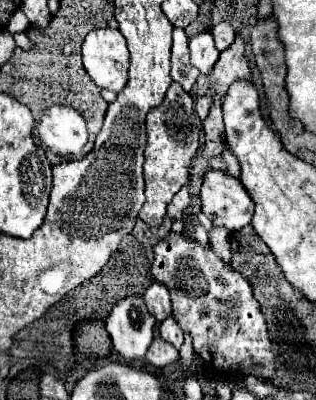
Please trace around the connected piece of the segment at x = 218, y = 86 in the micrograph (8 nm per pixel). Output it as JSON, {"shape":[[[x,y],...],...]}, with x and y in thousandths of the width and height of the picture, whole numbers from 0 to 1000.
{"shape":[[[750,80],[750,95],[737,100],[737,115],[725,125],[706,125],[674,180],[655,190],[623,195],[623,235],[617,235],[617,280],[636,300],[655,295],[668,250],[680,235],[712,240],[725,215],[756,195],[794,195],[788,150],[775,140],[775,105],[763,85]]]}

